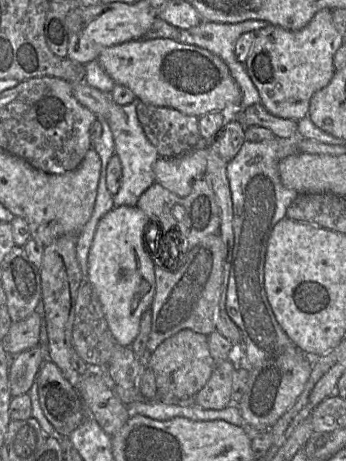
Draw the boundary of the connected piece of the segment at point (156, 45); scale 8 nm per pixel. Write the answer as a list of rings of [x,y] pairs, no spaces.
[[[167,38],[132,40],[107,47],[97,61],[115,81],[128,87],[140,100],[201,117],[213,111],[231,112],[242,94],[228,66],[217,55],[196,45]]]

